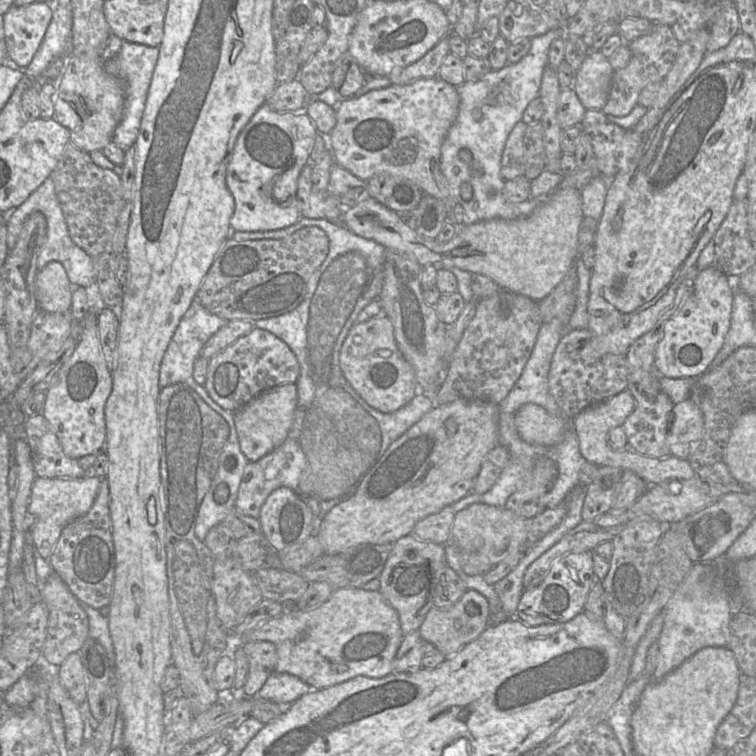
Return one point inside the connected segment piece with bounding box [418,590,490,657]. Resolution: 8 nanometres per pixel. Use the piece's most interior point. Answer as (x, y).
(449, 630)

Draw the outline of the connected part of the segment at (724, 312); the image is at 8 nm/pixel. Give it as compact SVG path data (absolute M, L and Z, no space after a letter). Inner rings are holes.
M715 265L700 271L679 310L664 325L663 338L655 350L655 371L673 379L697 378L708 371L729 331L733 300L732 279Z

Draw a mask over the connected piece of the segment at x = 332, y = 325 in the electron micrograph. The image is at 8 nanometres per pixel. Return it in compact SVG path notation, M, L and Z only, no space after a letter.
M301 217L295 224L279 230L243 232L232 231L229 237L237 240L281 239L295 231L316 226L322 229L329 242L327 257L313 273L307 294L294 310L280 316L260 319L254 326L267 330L281 339L294 353L299 363L297 385L297 405L293 424L284 442L257 461L248 463L243 471L235 503L243 514L257 518L268 495L279 487L287 487L304 499L306 506L314 516L314 532L323 517L320 508L323 504L341 496L351 496L363 476L381 458L387 448L418 422L433 407L432 394L415 395L400 409L382 413L369 406L345 379L339 365L341 347L351 327L357 323L362 309L377 299L383 284L384 260L386 249L372 240L354 234L341 223L332 223L327 219Z

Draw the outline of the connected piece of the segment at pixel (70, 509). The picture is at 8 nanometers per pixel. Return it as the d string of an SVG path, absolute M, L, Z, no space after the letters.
M98 476L84 478L36 477L31 489L27 507L25 530L29 531L38 553L48 559L60 537L63 528L72 520L86 514L91 508L101 484Z

